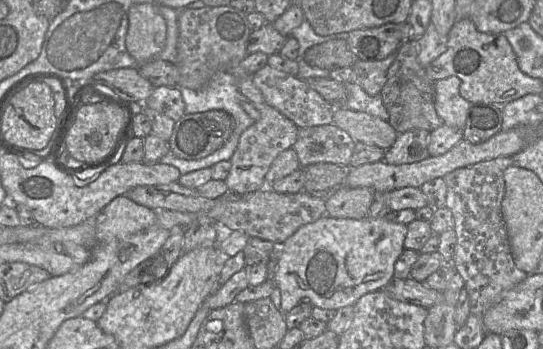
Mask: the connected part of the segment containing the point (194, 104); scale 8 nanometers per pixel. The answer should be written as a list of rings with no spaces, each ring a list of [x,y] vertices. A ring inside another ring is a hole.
[[[216,72],[210,81],[200,90],[191,90],[180,87],[180,93],[185,104],[185,114],[194,114],[209,110],[223,110],[229,113],[234,121],[235,127],[228,141],[217,151],[209,156],[199,160],[185,160],[174,156],[171,152],[163,156],[159,163],[176,167],[181,175],[189,172],[214,166],[220,161],[230,161],[235,149],[238,145],[240,135],[244,130],[254,123],[254,120],[247,114],[242,107],[242,100],[246,99],[240,92],[238,87],[238,77],[232,73]]]

